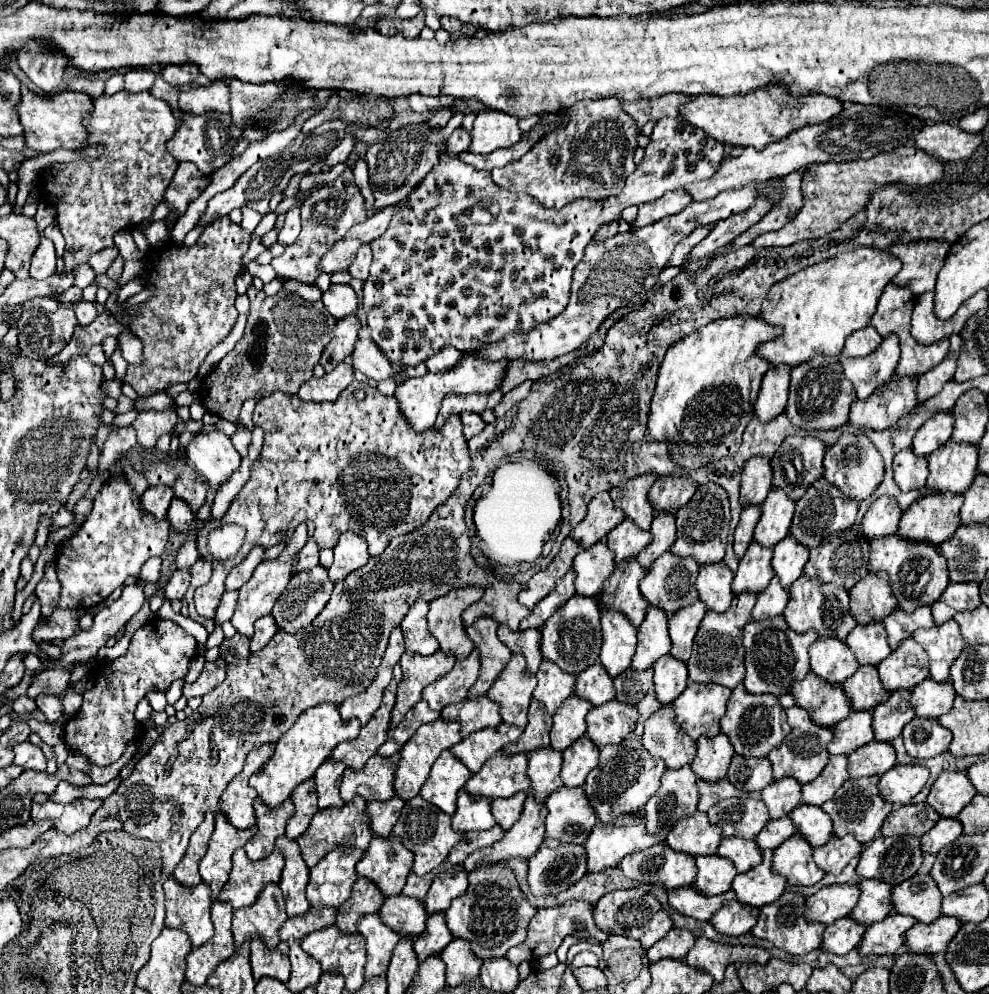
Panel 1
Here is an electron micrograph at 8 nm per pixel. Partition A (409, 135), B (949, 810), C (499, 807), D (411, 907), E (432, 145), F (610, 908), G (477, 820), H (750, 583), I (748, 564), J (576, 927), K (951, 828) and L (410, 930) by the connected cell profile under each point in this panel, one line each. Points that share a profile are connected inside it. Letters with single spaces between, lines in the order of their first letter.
A E
B
C
D L
F
G
H I
J
K

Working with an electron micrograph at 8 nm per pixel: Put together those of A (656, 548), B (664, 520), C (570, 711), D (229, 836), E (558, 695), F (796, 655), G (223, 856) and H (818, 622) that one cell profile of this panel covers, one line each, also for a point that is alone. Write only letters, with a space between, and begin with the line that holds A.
A B
C
D G
E
F
H

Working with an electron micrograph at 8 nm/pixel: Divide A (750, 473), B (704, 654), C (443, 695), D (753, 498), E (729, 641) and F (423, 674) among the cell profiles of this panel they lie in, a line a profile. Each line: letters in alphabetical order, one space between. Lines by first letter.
A D
B E
C
F

